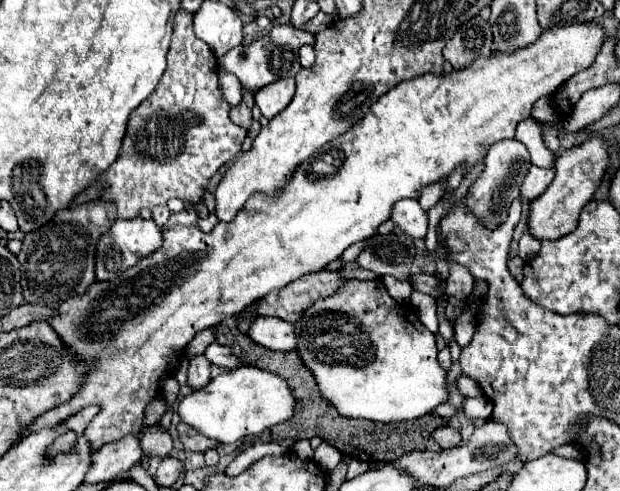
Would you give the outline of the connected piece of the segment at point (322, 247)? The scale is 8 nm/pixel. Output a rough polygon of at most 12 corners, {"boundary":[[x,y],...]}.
{"boundary":[[604,32],[400,82],[232,222],[46,320],[92,450],[138,434],[200,330],[322,270],[590,68]]}

